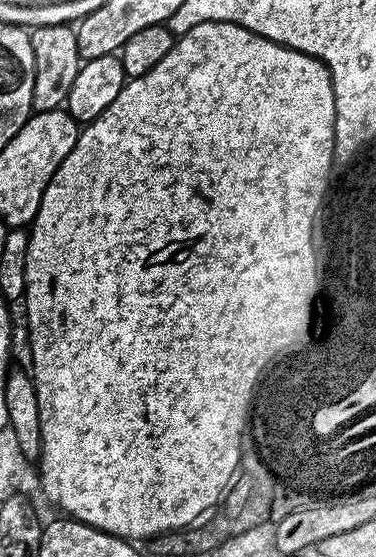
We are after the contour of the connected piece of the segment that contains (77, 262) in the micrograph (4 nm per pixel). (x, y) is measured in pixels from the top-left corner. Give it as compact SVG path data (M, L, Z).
M203 21L195 25L195 29L187 29L187 33L176 36L171 53L167 53L167 57L163 57L163 61L159 61L159 65L155 65L151 73L143 73L143 77L129 79L125 88L119 93L119 97L115 97L115 101L111 101L111 105L107 105L107 109L103 109L103 113L95 117L95 121L80 128L75 149L71 149L71 153L63 157L63 165L55 169L55 177L51 177L39 201L39 213L28 228L27 285L23 306L29 314L29 351L33 354L31 374L35 393L39 397L39 429L43 429L43 449L39 460L41 491L55 506L62 507L65 510L62 512L66 516L105 531L108 535L118 535L120 539L148 541L156 535L196 524L202 516L212 512L220 504L225 492L229 490L233 476L237 473L237 467L241 464L243 450L241 434L244 436L247 431L251 387L258 383L259 369L274 351L278 351L278 348L285 347L286 343L291 343L295 339L301 339L301 335L305 335L305 323L309 323L309 299L313 299L313 251L309 244L309 226L313 223L314 207L317 207L317 200L320 199L321 187L325 187L329 161L329 147L325 145L323 149L323 121L317 119L315 123L315 99L319 109L323 107L323 99L329 99L325 97L329 79L326 79L323 66L324 63L320 59L285 47L281 43L267 41L267 37L259 37L259 33L251 33L251 29L243 29L243 25L235 25L227 21Z

